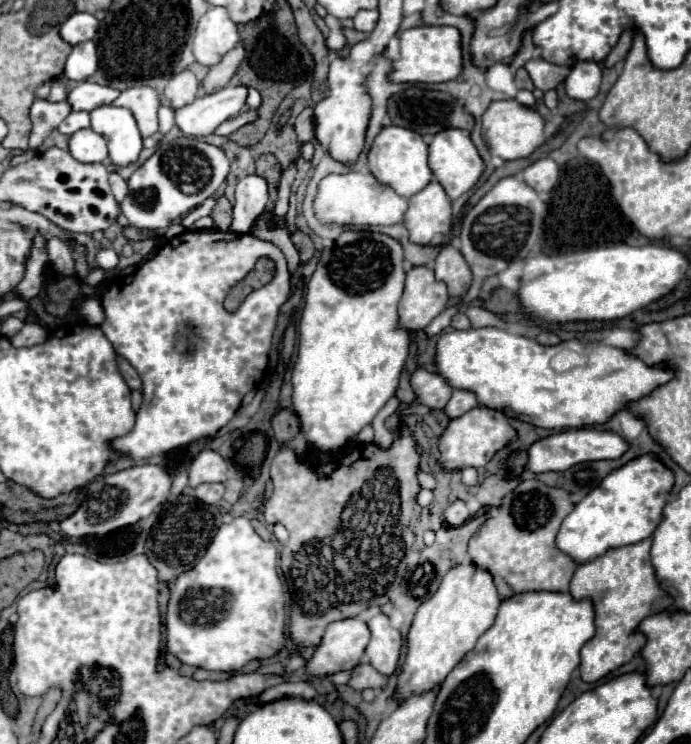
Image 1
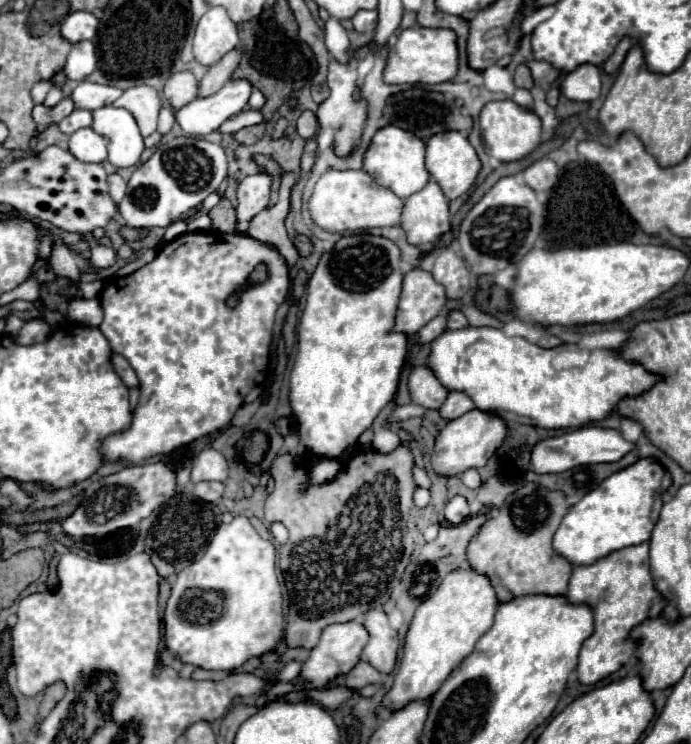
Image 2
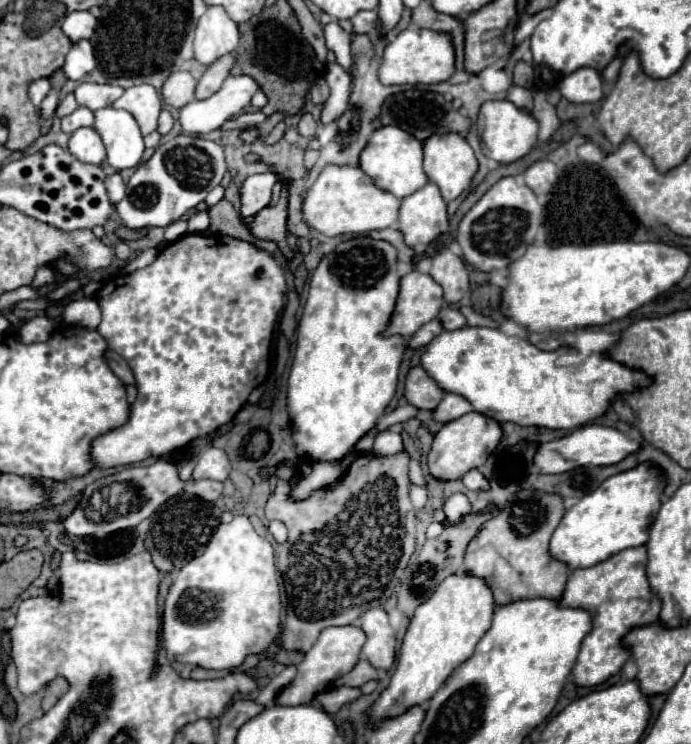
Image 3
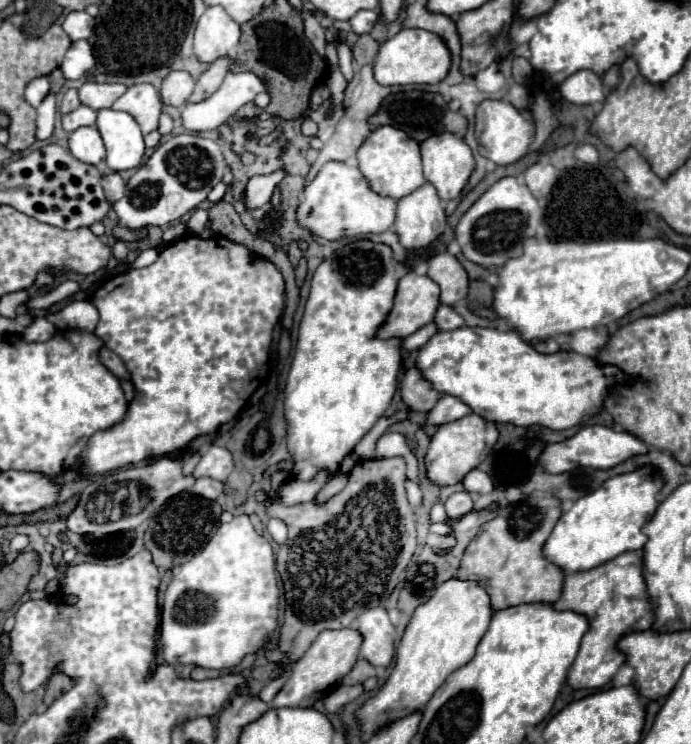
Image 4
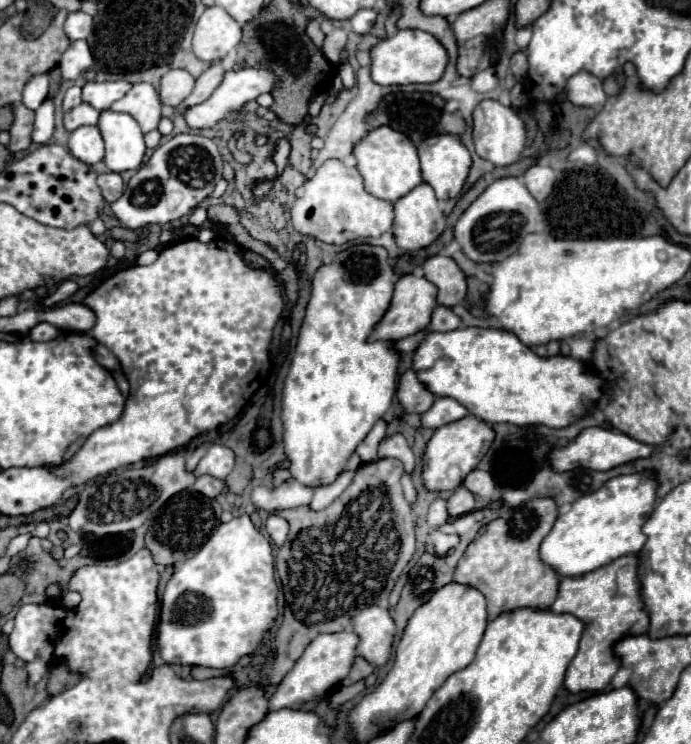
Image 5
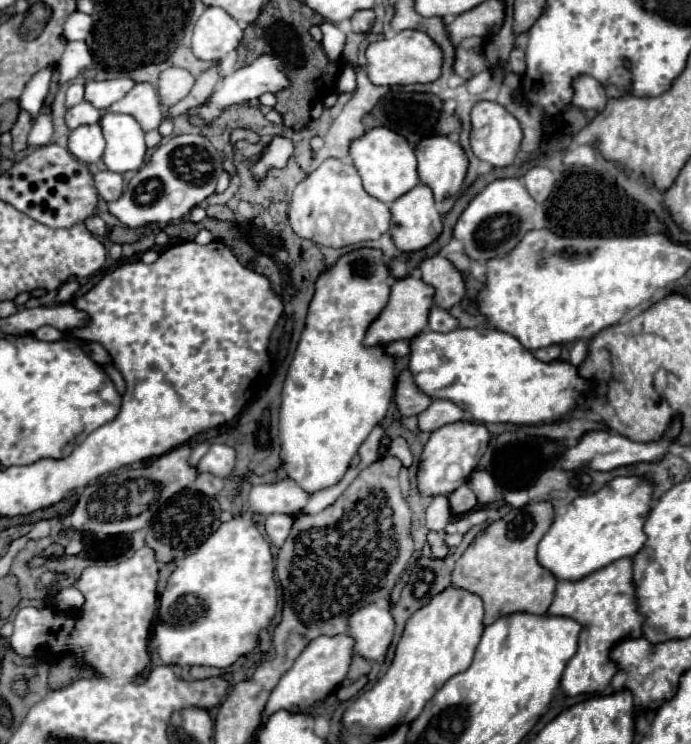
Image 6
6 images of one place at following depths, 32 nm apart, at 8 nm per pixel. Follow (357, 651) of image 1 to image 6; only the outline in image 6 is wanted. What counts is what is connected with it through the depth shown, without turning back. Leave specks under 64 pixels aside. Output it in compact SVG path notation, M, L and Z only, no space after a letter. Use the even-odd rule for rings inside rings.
M344 634L344 636L320 636L320 638L312 640L312 644L296 658L292 668L280 678L280 682L272 690L272 694L264 706L260 724L266 724L266 720L278 710L304 714L316 702L326 700L326 696L330 692L334 692L340 686L340 682L346 678L352 654L354 654L354 648L352 648L352 638L348 634Z

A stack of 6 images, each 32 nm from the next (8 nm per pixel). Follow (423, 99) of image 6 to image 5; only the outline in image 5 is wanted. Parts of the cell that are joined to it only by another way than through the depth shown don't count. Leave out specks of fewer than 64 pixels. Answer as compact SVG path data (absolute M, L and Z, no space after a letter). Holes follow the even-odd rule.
M398 92L398 94L384 96L384 100L378 104L378 108L366 118L366 124L370 130L378 128L378 126L390 126L398 132L404 132L412 142L420 142L424 136L432 136L438 132L438 124L442 120L442 114L444 114L444 100L440 96L428 94L428 92L424 92L424 94Z

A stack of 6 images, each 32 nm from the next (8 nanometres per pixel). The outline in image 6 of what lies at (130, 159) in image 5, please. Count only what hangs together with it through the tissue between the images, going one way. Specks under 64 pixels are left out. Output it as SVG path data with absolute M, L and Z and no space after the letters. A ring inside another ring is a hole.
M106 114L100 120L106 152L102 156L110 172L128 172L138 170L144 164L146 144L140 124L128 114Z

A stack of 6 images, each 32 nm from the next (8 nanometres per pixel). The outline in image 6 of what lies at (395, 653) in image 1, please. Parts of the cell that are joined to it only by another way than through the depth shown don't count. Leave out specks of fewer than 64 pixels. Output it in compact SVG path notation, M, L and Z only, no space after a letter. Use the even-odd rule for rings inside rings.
M368 604L348 618L354 652L368 662L382 662L394 636L394 618L388 608Z

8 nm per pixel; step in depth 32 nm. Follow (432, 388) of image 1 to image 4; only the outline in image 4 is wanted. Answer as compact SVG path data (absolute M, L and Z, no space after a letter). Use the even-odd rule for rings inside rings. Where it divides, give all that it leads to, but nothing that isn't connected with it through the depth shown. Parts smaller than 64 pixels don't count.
M416 368L406 370L400 386L400 396L406 408L414 412L428 412L440 398L438 392L432 392L432 386L426 380L420 380L420 372L416 372Z

